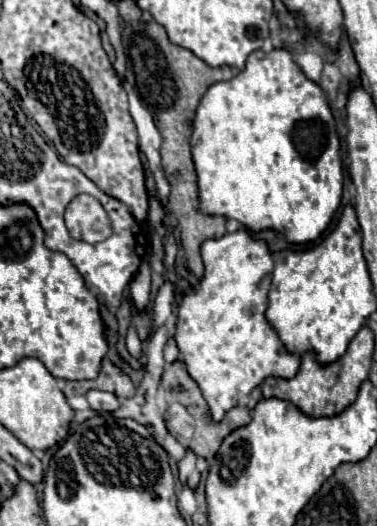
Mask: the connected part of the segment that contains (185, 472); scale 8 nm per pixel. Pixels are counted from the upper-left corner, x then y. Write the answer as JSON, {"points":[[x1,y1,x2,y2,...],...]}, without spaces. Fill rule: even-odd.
{"points":[[187,450,187,456,179,462,179,480,181,480,185,486,189,486,191,490,197,488,199,478,201,478,201,474,199,474,197,468,195,468,195,460,197,460,197,456,195,456,191,450]]}

